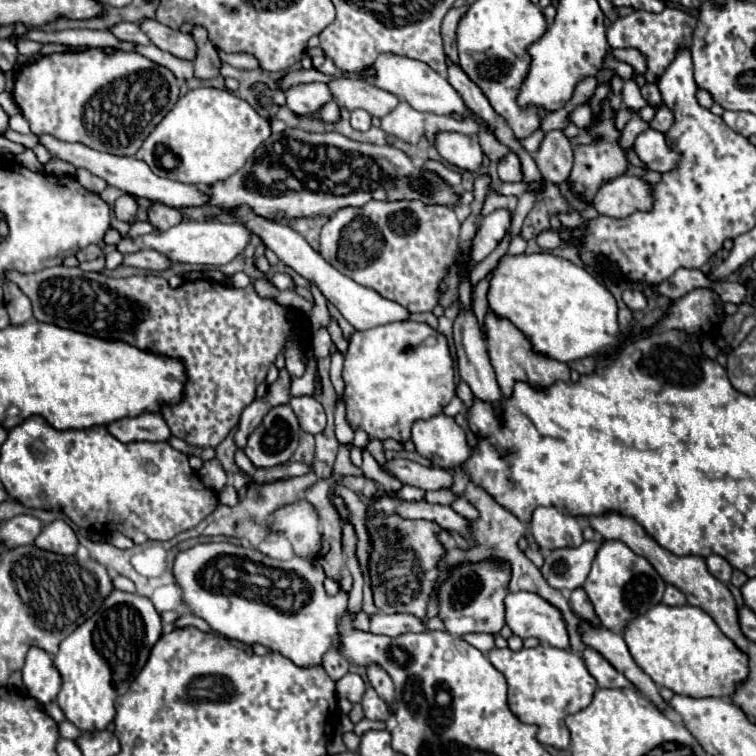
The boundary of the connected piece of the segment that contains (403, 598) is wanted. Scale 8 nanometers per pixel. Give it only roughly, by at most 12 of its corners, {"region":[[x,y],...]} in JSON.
{"region":[[371,514],[371,584],[385,614],[425,618],[441,530]]}

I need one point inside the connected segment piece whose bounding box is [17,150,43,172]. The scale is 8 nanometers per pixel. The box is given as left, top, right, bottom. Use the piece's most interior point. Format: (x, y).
(28, 159)

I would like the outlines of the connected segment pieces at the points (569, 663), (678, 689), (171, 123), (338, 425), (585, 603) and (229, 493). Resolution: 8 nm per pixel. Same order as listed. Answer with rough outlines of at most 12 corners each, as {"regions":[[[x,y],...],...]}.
{"regions":[[[543,644],[493,648],[509,710],[567,748],[565,718],[597,690],[583,658]],[[655,604],[625,626],[675,694],[729,698],[747,656],[707,612]],[[195,88],[135,158],[211,186],[269,136],[229,90]],[[345,404],[335,406],[335,434],[341,444],[353,442],[345,420]],[[583,588],[569,594],[569,604],[583,622],[601,626]],[[231,484],[219,492],[219,502],[237,504],[237,490]]]}

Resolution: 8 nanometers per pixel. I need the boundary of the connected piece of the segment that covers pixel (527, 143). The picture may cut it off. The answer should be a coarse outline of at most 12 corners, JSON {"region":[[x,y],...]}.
{"region":[[536,130],[522,140],[522,145],[529,153],[538,150],[545,132]]}

